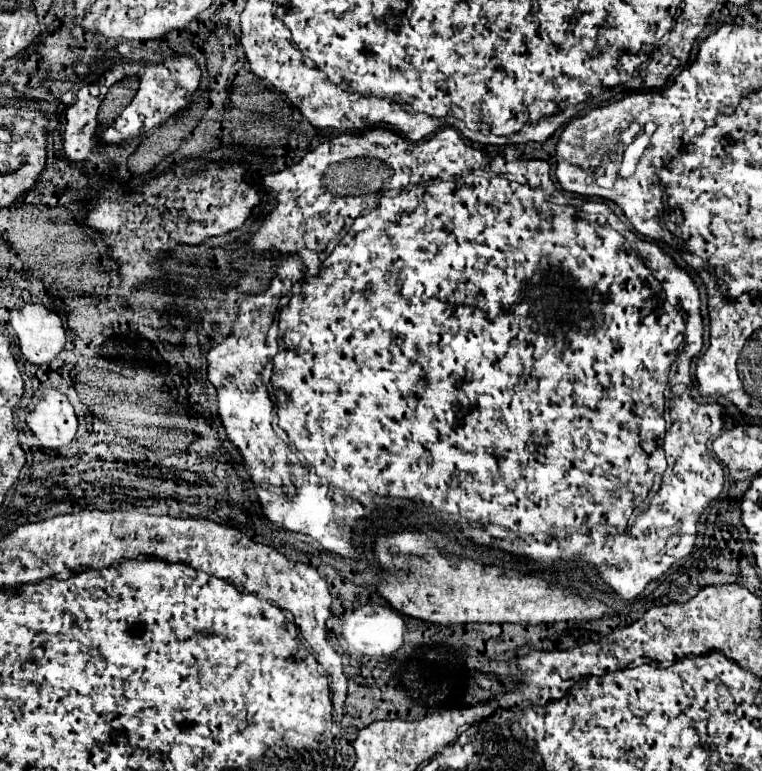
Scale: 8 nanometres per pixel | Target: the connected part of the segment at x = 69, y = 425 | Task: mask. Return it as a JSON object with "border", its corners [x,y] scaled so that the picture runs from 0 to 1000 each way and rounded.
{"border":[[[76,503],[58,506],[52,521],[45,527],[42,534],[34,540],[37,555],[60,581],[76,581],[89,576],[100,563],[100,537],[87,516]]]}

